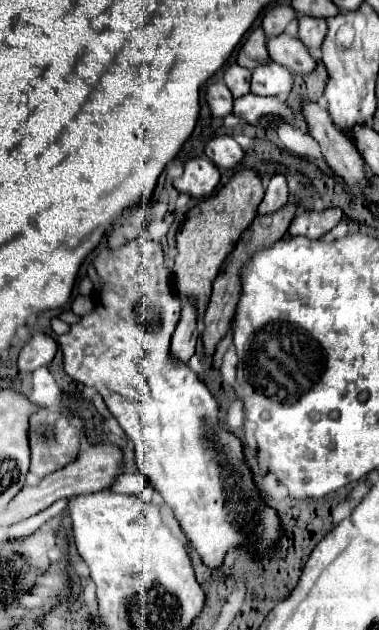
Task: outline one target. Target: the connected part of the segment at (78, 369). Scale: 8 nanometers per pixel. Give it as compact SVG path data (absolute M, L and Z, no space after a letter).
M141 235L119 249L103 247L93 259L93 265L101 281L95 309L57 339L63 351L65 373L93 387L103 397L109 413L133 441L138 470L149 477L155 491L171 507L179 527L207 567L219 567L225 553L239 545L253 545L255 557L263 557L281 539L279 517L263 503L255 489L251 471L245 465L243 445L221 421L215 397L185 363L179 363L171 355L171 335L181 317L181 297L171 285L161 243L149 235Z

